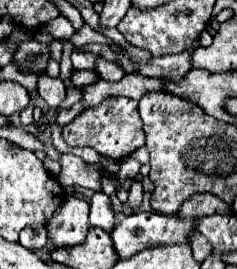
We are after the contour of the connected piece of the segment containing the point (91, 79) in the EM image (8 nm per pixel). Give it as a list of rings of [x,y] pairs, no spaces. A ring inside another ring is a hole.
[[[74,70],[72,72],[71,82],[78,87],[91,85],[99,81],[99,75],[94,70]]]

